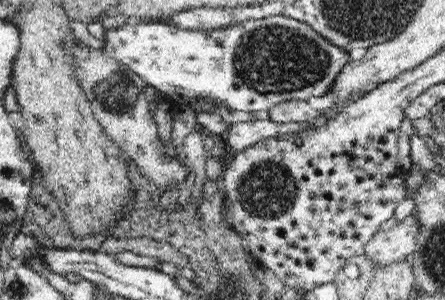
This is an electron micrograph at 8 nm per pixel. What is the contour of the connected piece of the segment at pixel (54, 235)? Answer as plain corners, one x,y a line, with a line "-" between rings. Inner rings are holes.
36,172
36,180
32,179
32,192
24,215
22,233
35,236
47,249
66,248
97,250
102,244
102,237
86,237
76,239
68,228
56,200
46,192
40,180
40,172

